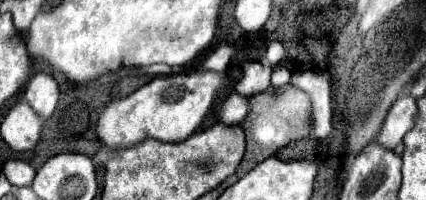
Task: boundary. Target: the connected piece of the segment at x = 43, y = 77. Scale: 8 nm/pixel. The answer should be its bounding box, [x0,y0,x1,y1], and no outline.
[24,72,60,118]

